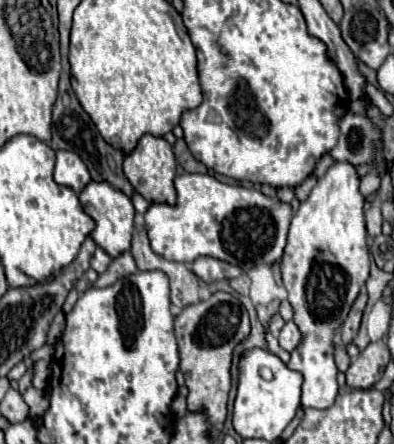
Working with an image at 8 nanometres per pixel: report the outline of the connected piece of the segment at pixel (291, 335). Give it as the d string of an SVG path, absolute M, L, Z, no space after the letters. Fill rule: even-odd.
M286 321L286 325L280 329L280 347L290 353L292 349L296 349L300 339L302 339L302 335L300 335L298 327L294 325L294 321Z

